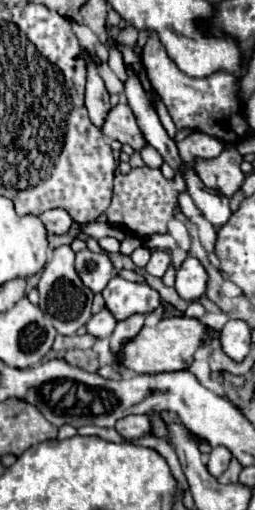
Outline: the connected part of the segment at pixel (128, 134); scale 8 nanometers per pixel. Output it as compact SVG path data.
M118 104L116 108L110 110L110 114L102 126L102 132L112 140L132 146L134 150L142 150L148 144L140 132L136 118L128 104Z

